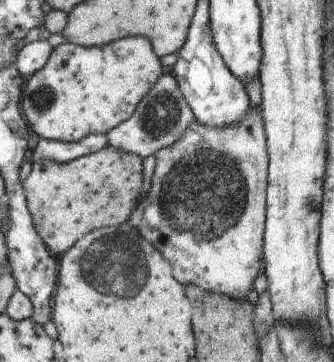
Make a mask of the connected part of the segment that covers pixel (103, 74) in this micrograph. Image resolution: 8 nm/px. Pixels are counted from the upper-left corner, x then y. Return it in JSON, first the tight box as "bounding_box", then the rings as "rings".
{"bounding_box":[21,36,168,142],"rings":[[[131,36],[103,47],[85,47],[73,42],[62,43],[55,48],[45,69],[28,82],[21,97],[21,109],[30,121],[32,129],[51,141],[80,142],[87,136],[107,135],[113,129],[131,119],[139,104],[152,92],[168,72],[157,53],[153,41],[145,36]]]}

